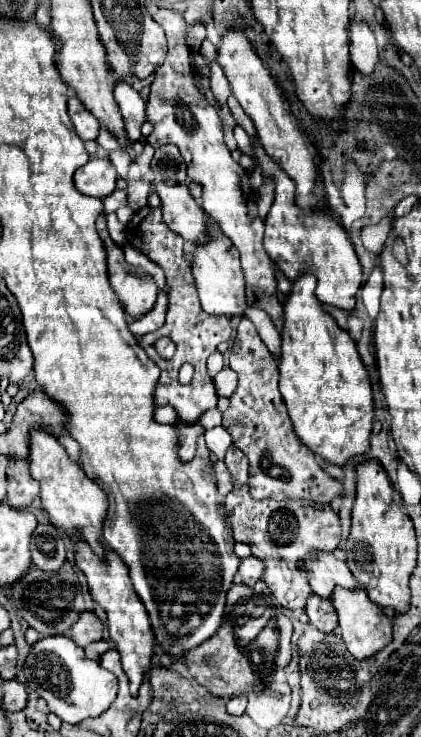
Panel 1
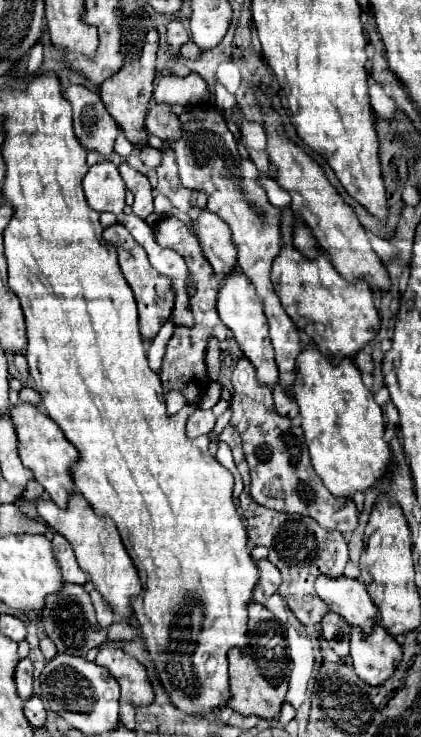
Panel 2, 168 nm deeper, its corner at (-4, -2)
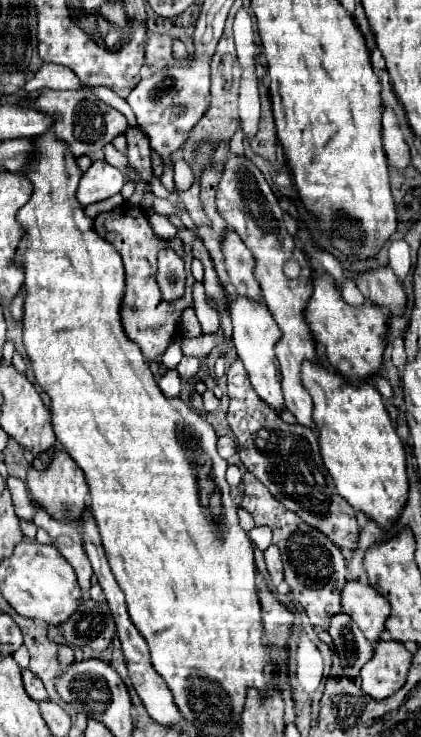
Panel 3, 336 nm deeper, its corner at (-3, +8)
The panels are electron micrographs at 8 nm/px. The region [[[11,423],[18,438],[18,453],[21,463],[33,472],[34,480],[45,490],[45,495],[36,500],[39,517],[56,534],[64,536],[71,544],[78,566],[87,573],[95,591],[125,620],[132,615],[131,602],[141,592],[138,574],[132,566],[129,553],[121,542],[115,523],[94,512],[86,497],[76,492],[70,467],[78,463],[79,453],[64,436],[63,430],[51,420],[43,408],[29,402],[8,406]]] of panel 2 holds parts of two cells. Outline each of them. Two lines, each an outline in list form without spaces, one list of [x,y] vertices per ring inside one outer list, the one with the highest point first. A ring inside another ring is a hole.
[[[20,402],[8,406],[11,423],[15,427],[18,438],[18,453],[21,463],[33,472],[34,480],[45,490],[45,495],[58,504],[59,508],[67,508],[70,495],[76,492],[70,467],[78,463],[79,453],[73,444],[64,436],[63,430],[51,420],[43,408],[29,402]]]
[[[78,492],[70,495],[67,508],[59,508],[58,504],[55,504],[47,496],[36,500],[36,508],[43,523],[69,541],[78,566],[87,573],[89,581],[95,584],[94,590],[99,591],[104,601],[107,601],[108,605],[122,618],[129,620],[132,615],[131,602],[141,592],[141,584],[138,574],[132,566],[129,553],[121,542],[115,523],[97,515],[91,503],[88,503],[86,497]]]

